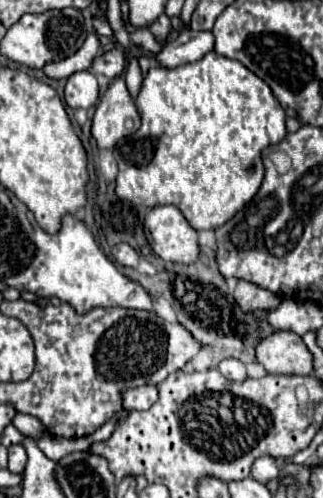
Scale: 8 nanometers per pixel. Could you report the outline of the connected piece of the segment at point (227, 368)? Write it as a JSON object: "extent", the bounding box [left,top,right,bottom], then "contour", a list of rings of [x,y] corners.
{"extent":[218,359,246,381],"contour":[[[224,359],[224,361],[220,361],[218,369],[230,381],[242,381],[242,379],[246,379],[246,369],[244,369],[244,365],[238,359]]]}

